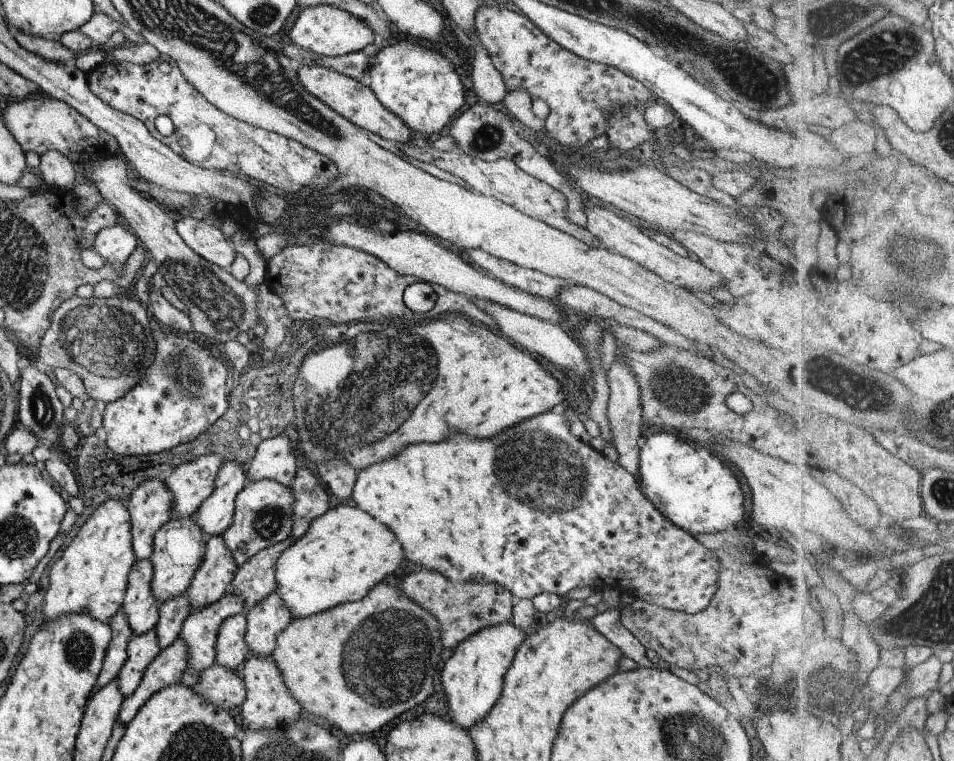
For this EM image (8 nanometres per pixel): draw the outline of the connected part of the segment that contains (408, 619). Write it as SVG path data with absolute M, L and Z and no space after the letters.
M379 582L377 586L373 586L369 590L369 594L365 594L365 598L361 598L357 602L346 602L320 613L291 619L289 624L277 635L273 652L267 657L277 665L286 689L303 709L302 711L325 718L327 722L331 722L331 726L339 728L343 734L349 736L349 734L369 734L369 732L379 730L381 726L385 726L387 722L391 722L399 714L403 714L405 710L411 710L413 706L421 704L433 692L433 674L437 672L437 668L441 664L441 652L443 652L439 640L440 626L437 619L430 612L423 610L421 606L417 606L417 603L413 604L405 594L401 594L401 590L397 586L387 586L387 584Z

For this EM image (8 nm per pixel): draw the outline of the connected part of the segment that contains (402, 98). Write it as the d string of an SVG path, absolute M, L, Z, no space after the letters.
M400 39L381 48L373 55L368 74L369 88L378 102L389 112L396 114L413 132L419 132L419 134L437 136L440 130L448 126L470 101L469 94L463 90L461 80L451 62L439 52L413 44L409 40Z

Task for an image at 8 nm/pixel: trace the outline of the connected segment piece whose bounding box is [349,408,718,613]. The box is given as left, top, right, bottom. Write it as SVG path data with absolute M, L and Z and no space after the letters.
M555 408L519 422L513 428L505 428L501 434L495 434L487 440L467 438L467 434L453 434L445 442L435 444L413 444L407 446L401 454L367 465L356 473L350 498L357 508L375 517L401 542L403 556L413 562L441 572L450 581L489 581L497 583L512 594L513 599L532 599L539 593L558 594L562 599L571 588L591 586L593 590L608 587L629 589L635 598L684 613L696 613L703 610L711 600L718 579L718 560L711 549L704 548L691 534L670 523L653 506L653 503L640 491L636 480L620 464L611 462L599 451L575 437L569 431L569 412Z

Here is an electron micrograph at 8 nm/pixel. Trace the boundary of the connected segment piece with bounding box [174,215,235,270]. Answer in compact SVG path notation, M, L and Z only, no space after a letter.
M176 216L174 227L179 238L201 258L219 268L228 269L235 250L224 234L204 219Z

